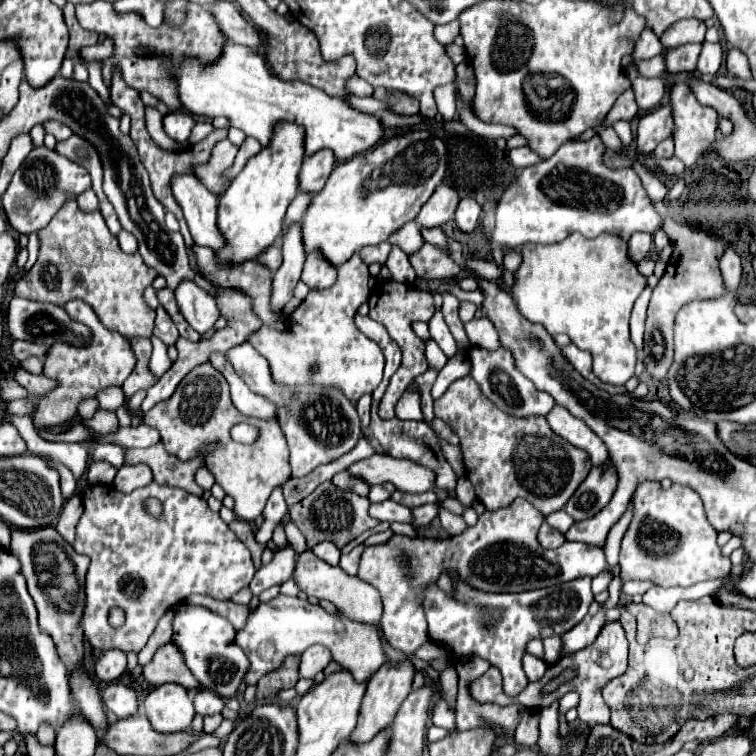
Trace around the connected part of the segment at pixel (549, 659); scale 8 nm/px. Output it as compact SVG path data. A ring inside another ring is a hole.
M549 636L549 638L543 638L543 650L545 650L545 664L555 664L561 656L561 650L563 650L563 642L561 642L561 636Z

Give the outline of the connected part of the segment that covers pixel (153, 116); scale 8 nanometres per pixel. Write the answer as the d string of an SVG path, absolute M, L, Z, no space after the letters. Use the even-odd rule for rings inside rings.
M145 108L145 120L147 120L147 132L149 132L149 136L153 138L153 142L159 148L163 148L167 152L179 152L179 150L185 150L187 146L191 146L189 140L187 142L175 142L173 138L169 138L165 134L165 130L163 130L163 116L157 110Z

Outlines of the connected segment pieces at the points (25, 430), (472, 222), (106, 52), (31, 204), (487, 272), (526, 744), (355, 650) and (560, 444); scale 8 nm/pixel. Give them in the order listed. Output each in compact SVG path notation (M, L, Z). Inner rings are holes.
M9 416L7 422L15 424L19 434L25 438L27 448L29 448L31 454L41 454L45 458L51 458L53 462L65 464L67 468L73 470L77 480L85 474L87 458L89 458L85 444L81 444L81 442L75 444L75 442L49 442L49 440L43 440L37 434L37 430L35 430L29 416Z
M467 196L457 206L455 224L461 232L473 232L479 226L479 216L481 216L481 206L477 204L475 198Z
M105 38L103 42L95 44L95 46L89 46L89 48L83 48L79 50L79 54L87 60L87 62L93 62L93 60L105 60L113 54L113 42L111 38Z
M41 146L41 148L33 148L29 156L23 160L19 170L13 174L11 186L3 194L1 202L9 218L9 224L19 234L31 234L45 228L53 220L53 216L61 210L61 206L65 206L67 200L77 198L89 188L91 188L91 178L83 166L67 160L55 150Z
M465 260L463 266L471 268L481 278L487 278L487 280L499 280L501 278L501 270L493 262L485 262L485 260Z
M525 714L515 732L515 744L521 748L533 748L539 736L539 714Z
M281 594L269 602L261 602L257 610L249 614L247 626L237 632L237 644L243 648L243 652L247 652L247 658L251 662L245 680L247 684L257 684L257 680L265 672L277 668L285 656L301 654L313 644L327 646L333 654L333 660L351 670L351 674L359 682L367 680L387 660L375 626L355 622L343 614L317 614L317 604Z
M469 376L455 380L455 384L435 400L435 416L459 436L465 476L475 486L477 500L487 510L505 508L521 496L547 516L567 504L571 492L575 492L577 484L583 482L591 470L587 454L555 436L545 416L513 420L513 416L499 412L499 408L485 398Z

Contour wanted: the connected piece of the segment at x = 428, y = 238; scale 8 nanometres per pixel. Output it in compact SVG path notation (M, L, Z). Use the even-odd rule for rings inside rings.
M423 228L421 234L423 234L425 242L429 242L429 244L435 244L441 248L445 248L445 244L447 244L447 236L443 234L441 228Z

